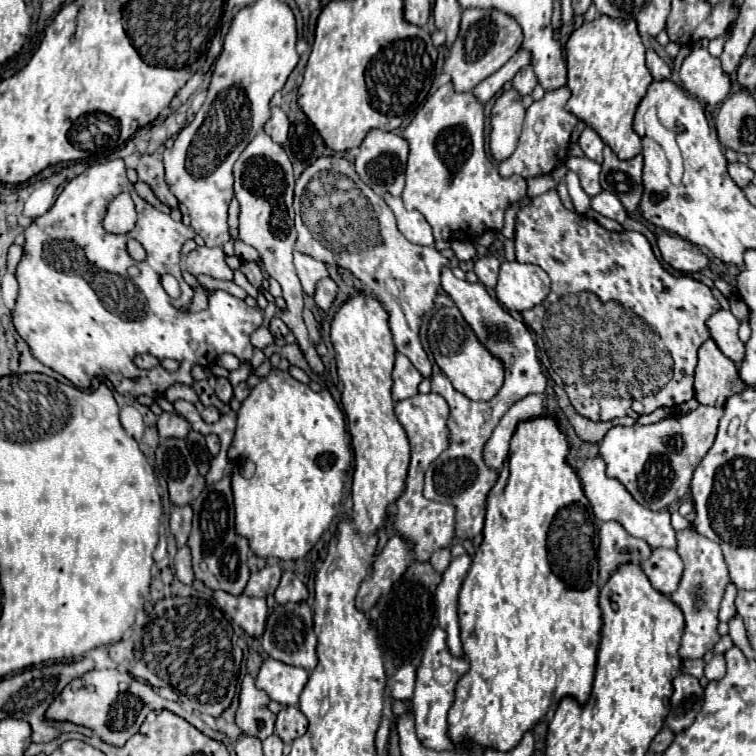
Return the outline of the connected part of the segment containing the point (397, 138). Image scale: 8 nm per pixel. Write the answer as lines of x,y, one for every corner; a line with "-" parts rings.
371,130
355,158
355,170
359,178
377,194
393,194
399,196
405,188
405,164
407,164
407,154
409,154
409,144
401,134
395,132
383,132
383,130

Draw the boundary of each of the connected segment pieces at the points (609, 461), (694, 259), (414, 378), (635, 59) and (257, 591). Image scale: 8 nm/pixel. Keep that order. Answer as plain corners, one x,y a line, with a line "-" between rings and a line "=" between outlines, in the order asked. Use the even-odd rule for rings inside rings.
699,406
681,416
665,418
649,426
613,426
599,442
599,456
605,460
607,476
625,484
631,496
649,510
663,510
689,492
697,464
713,446
723,408
=
669,232
657,234
657,246
665,262
669,262
675,270
699,272
709,264
709,258
695,244
691,244
689,240
677,234
669,234
=
397,352
395,356
395,366
393,366
393,400
405,400
417,394
417,386
423,380
423,376
417,372
417,368
411,364
407,356
401,356
=
609,16
583,22
569,36
565,50
569,70
567,86
571,90
567,110
591,126
621,160
637,156
641,152
641,138
633,130
633,114
653,80
645,66
645,46
637,22
=
277,564
265,566
263,570
257,570
251,574
245,586
245,594
247,596
269,596
275,592
279,580
281,580
281,568

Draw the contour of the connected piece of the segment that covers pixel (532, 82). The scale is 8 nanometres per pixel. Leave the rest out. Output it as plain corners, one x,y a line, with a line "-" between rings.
531,66
521,68
521,70
515,74
515,78
513,78
513,88
515,88
521,96
531,94
535,86
537,86
537,78
535,78
535,72
533,72

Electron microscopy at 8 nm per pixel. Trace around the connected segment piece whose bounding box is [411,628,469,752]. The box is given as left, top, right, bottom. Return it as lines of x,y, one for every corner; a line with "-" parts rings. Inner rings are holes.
435,628
429,644
425,648
421,666
417,670
417,684
415,684
415,694
413,694
413,714
415,714
415,730
417,730
417,738
431,750
435,752
443,752
443,750
457,750
457,744
453,744
449,740
449,724
447,724
447,712
453,704
453,696
455,696
455,684
457,680
469,670
469,662
463,658
455,658
447,652
447,644
445,644
445,632
441,628
-
446,668
451,670
451,680
446,682

